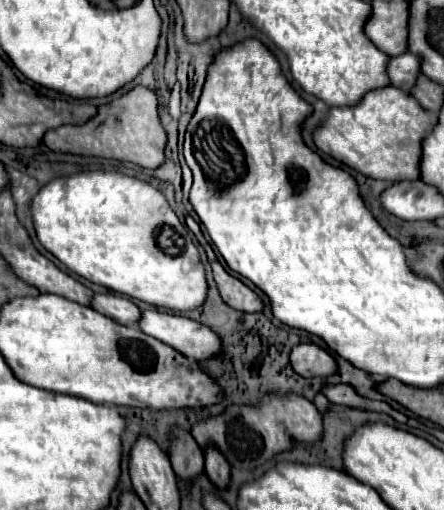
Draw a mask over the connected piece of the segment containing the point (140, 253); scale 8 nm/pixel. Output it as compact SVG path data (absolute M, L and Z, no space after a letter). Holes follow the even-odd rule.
M89 171L43 185L31 201L31 217L41 245L69 271L115 293L153 307L191 311L207 299L207 279L191 237L179 237L179 219L165 195L145 181L115 171ZM163 227L175 231L177 245L159 247Z

